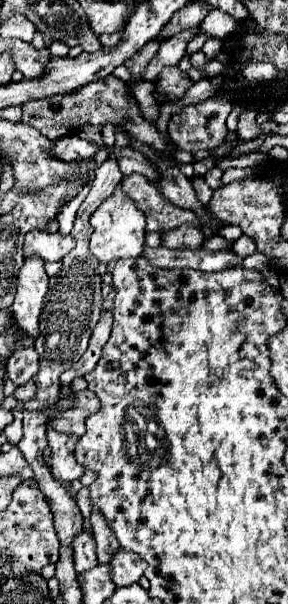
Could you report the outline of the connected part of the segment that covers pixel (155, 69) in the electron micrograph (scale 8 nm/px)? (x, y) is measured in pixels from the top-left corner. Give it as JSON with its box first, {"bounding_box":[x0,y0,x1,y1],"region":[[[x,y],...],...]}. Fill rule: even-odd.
{"bounding_box":[142,28,200,82],"region":[[[196,28],[194,32],[182,32],[182,36],[172,36],[170,40],[164,40],[160,44],[160,50],[156,52],[156,56],[150,60],[150,64],[146,66],[146,70],[142,72],[142,78],[148,80],[148,82],[156,82],[160,70],[164,66],[176,66],[184,52],[186,52],[186,46],[188,42],[200,32],[200,28]]]}

